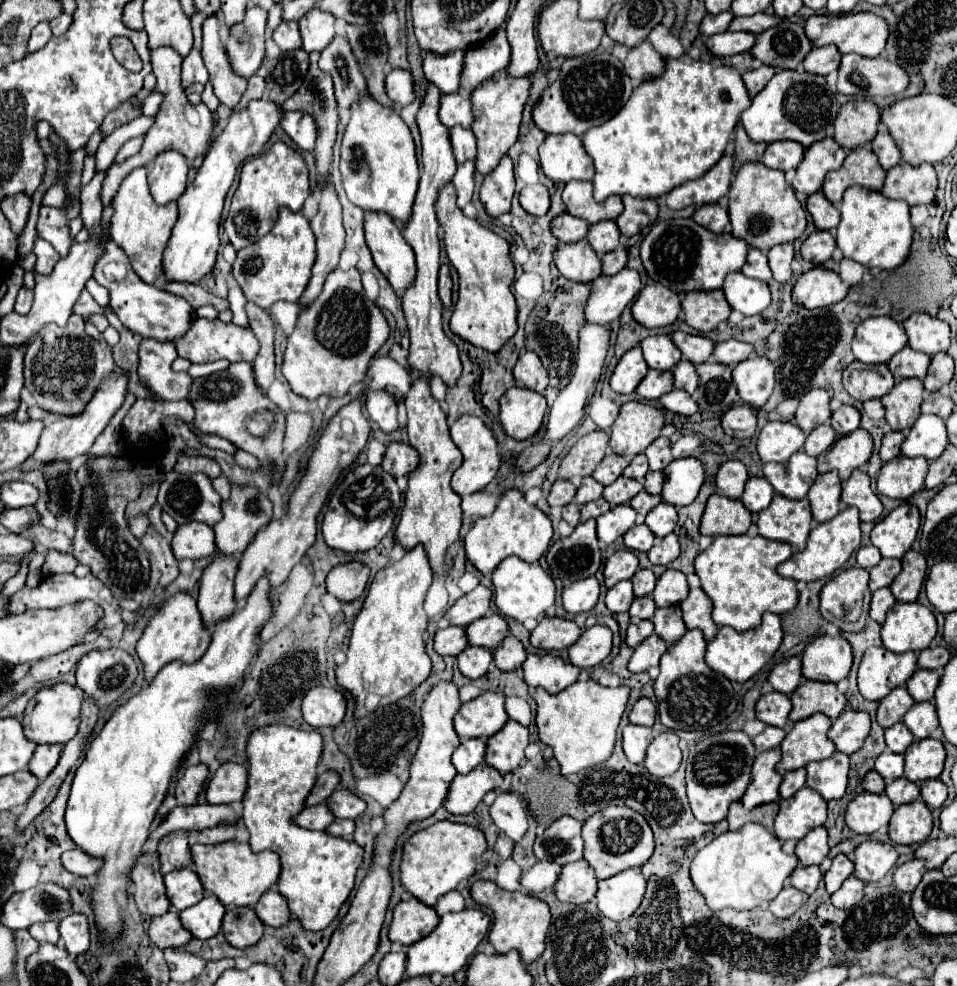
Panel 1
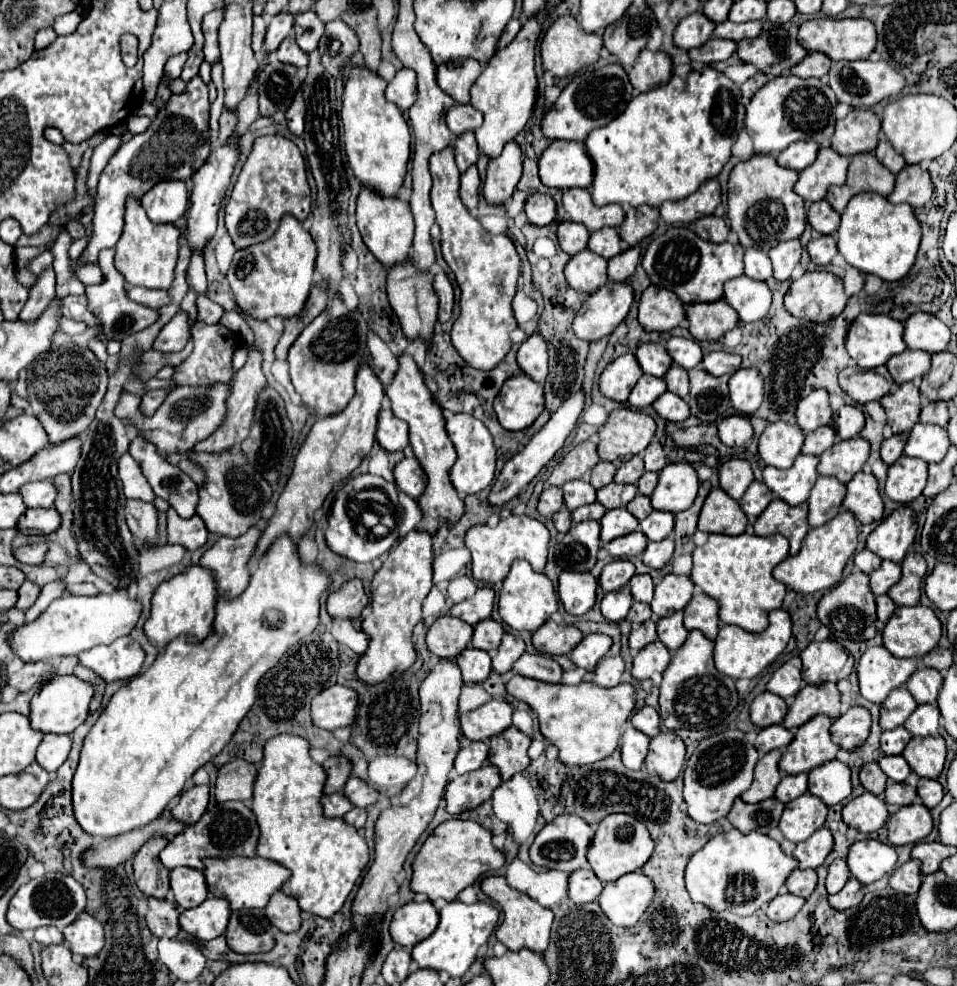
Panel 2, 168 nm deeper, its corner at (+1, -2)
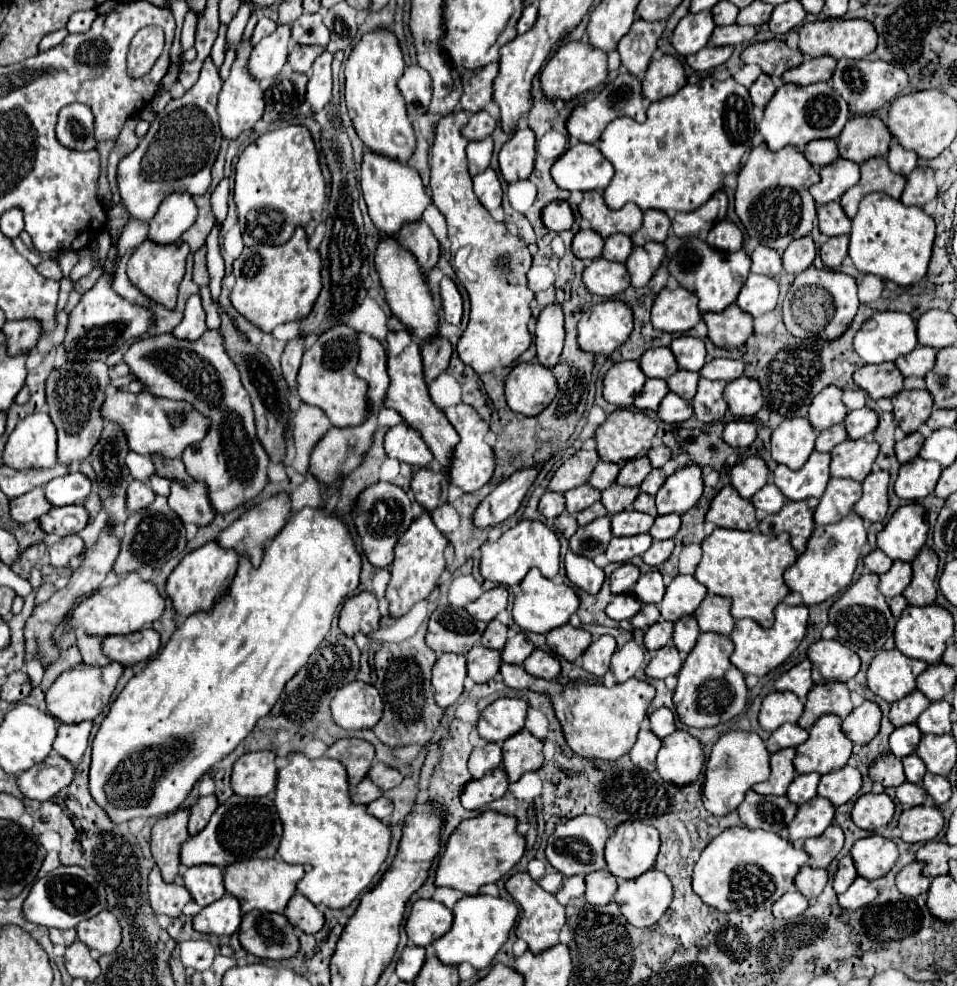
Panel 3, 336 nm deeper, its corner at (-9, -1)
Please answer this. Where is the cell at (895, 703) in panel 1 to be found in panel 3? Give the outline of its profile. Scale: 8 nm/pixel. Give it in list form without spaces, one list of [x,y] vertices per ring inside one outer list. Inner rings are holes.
[[[915,689],[913,693],[909,693],[907,697],[903,697],[901,701],[891,703],[891,713],[889,719],[895,727],[903,727],[909,723],[915,723],[917,717],[927,709],[929,701]]]

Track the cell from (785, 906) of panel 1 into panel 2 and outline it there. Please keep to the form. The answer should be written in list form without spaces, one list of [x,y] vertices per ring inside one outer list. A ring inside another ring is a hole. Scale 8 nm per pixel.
[[[783,892],[779,896],[775,896],[769,906],[767,906],[767,916],[775,922],[785,922],[785,920],[791,920],[799,910],[801,906],[805,904],[805,898],[799,898],[799,896],[793,896],[789,892]]]

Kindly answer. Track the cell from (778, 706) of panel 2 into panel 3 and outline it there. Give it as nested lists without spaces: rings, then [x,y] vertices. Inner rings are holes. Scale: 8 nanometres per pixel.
[[[771,691],[759,711],[759,723],[765,731],[773,731],[783,723],[797,723],[803,713],[803,703],[791,691]]]

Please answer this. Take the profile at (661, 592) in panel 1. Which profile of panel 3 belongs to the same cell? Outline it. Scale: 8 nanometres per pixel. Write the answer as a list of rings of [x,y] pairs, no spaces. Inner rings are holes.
[[[677,575],[663,597],[663,601],[657,605],[661,611],[661,619],[665,621],[677,621],[683,615],[689,615],[697,609],[697,605],[705,599],[707,589],[695,581],[693,575]]]

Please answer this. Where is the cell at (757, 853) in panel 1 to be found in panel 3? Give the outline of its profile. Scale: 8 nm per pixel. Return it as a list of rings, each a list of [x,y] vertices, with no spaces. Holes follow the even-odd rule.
[[[731,827],[725,829],[721,835],[717,835],[701,853],[699,861],[695,863],[693,871],[693,891],[699,893],[705,905],[715,907],[719,911],[739,911],[739,913],[753,913],[755,909],[765,907],[769,901],[775,903],[783,893],[787,893],[793,887],[793,879],[799,873],[803,865],[807,865],[809,855],[803,849],[795,849],[787,839],[781,839],[777,833],[771,831],[751,831],[745,827]]]

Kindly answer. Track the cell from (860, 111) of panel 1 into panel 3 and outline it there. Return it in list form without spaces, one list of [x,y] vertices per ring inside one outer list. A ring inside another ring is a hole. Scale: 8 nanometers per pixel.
[[[853,115],[839,135],[839,155],[857,163],[889,151],[891,133],[877,115]]]

